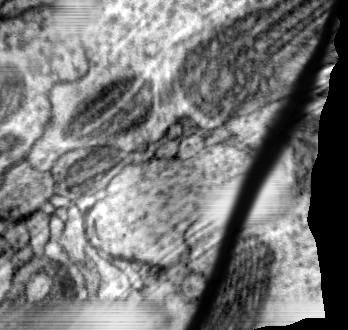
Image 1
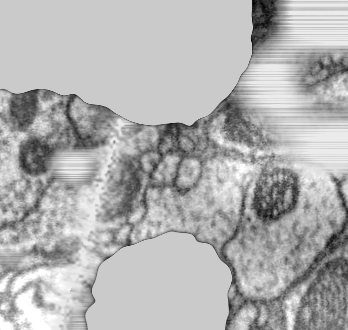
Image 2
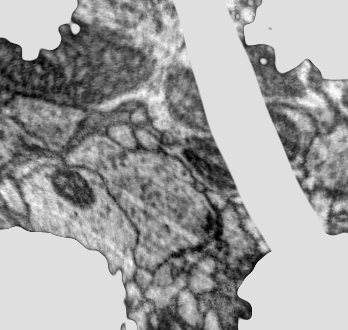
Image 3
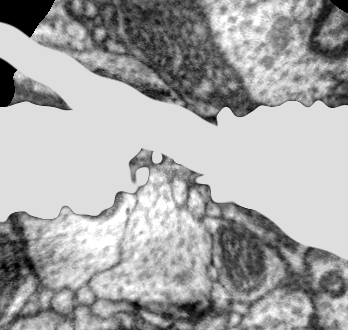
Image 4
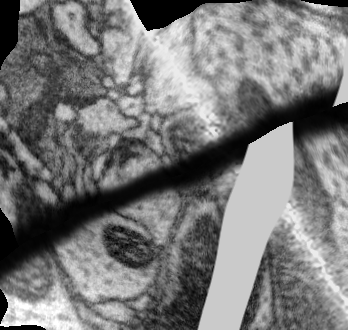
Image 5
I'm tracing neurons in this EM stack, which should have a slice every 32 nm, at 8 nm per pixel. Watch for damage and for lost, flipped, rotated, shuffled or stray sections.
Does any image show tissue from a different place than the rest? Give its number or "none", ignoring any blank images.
none

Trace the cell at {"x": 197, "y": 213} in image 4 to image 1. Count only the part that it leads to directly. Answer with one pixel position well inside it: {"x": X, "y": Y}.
{"x": 166, "y": 150}

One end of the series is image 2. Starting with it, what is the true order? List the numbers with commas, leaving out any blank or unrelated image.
2, 5, 4, 3, 1

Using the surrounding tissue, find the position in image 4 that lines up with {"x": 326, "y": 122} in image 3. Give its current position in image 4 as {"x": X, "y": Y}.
{"x": 293, "y": 286}

